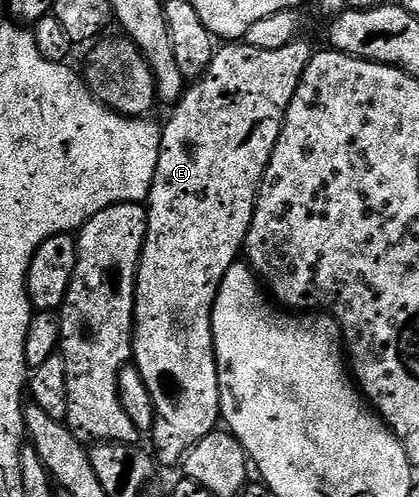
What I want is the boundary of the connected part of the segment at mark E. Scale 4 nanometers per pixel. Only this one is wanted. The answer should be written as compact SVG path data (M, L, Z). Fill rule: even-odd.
M298 37L292 43L283 45L283 49L255 49L244 41L233 41L228 45L218 46L214 50L213 60L205 74L181 96L181 99L172 108L173 116L161 127L159 161L147 200L149 228L145 244L141 250L141 263L137 267L137 303L133 306L133 359L136 366L143 369L145 384L151 393L151 401L155 405L157 419L153 422L151 432L154 447L152 450L160 462L162 459L165 463L180 464L198 439L207 437L212 431L218 430L221 419L222 389L217 376L217 355L213 351L213 306L215 305L215 297L219 293L219 285L223 281L223 277L227 277L227 269L231 269L231 265L238 262L239 256L242 254L245 239L251 229L253 214L257 208L257 196L261 193L261 182L265 176L267 165L271 161L271 153L279 141L279 133L285 124L285 114L291 105L291 97L295 97L295 89L299 85L307 65L313 60L315 47L309 43L304 43L303 40L304 38Z

